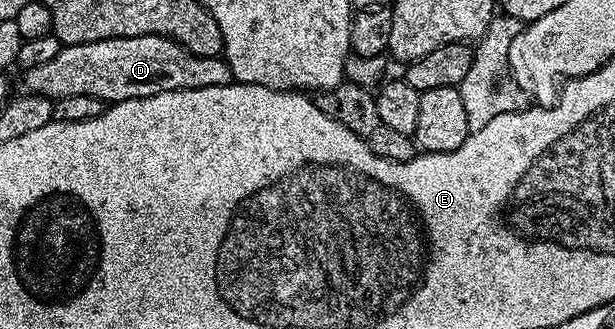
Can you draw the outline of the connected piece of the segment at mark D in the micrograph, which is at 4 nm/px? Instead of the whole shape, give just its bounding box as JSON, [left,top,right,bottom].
[22,36,233,102]

